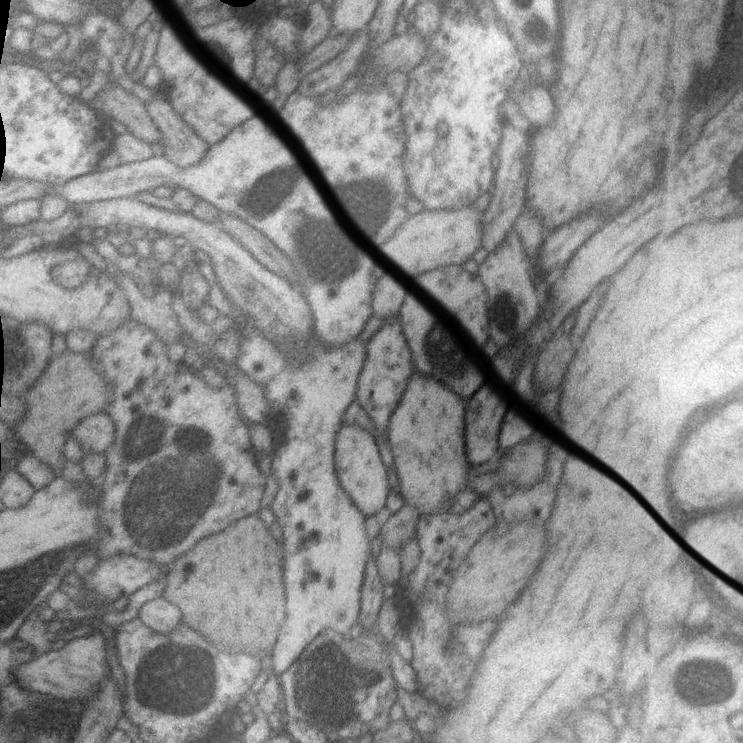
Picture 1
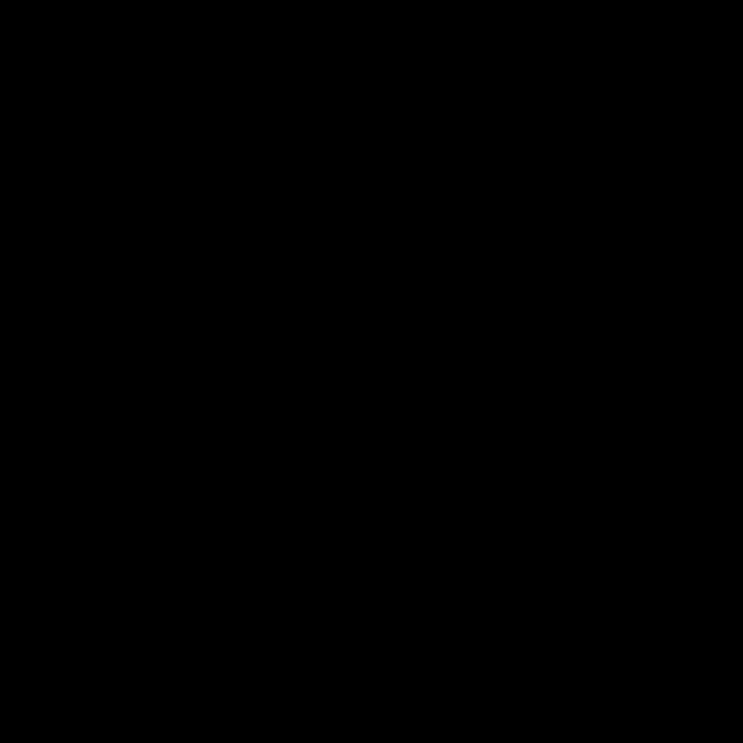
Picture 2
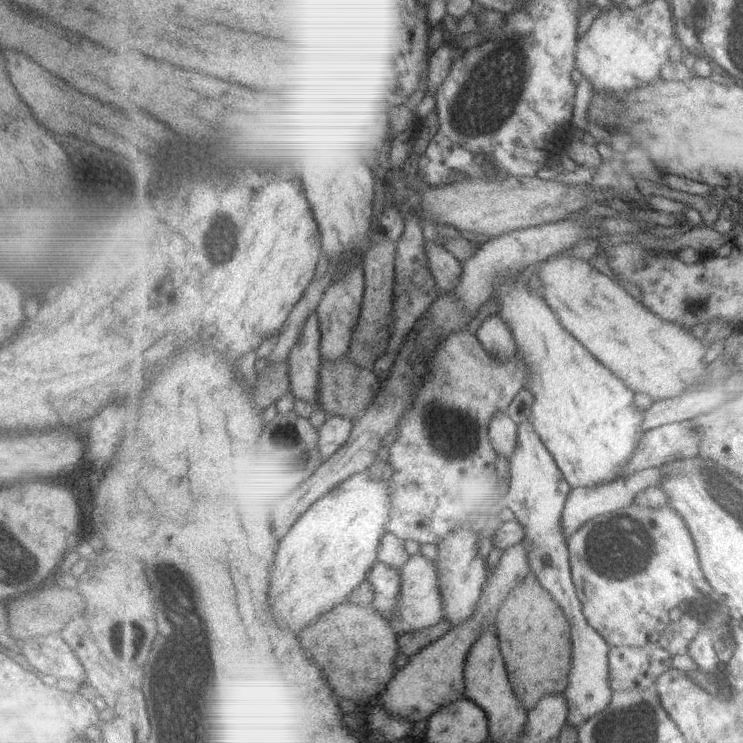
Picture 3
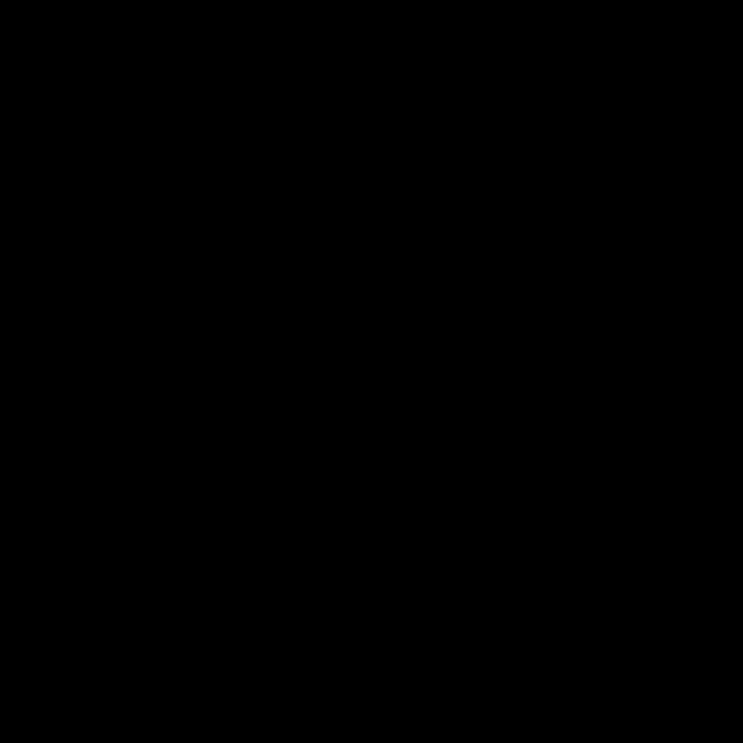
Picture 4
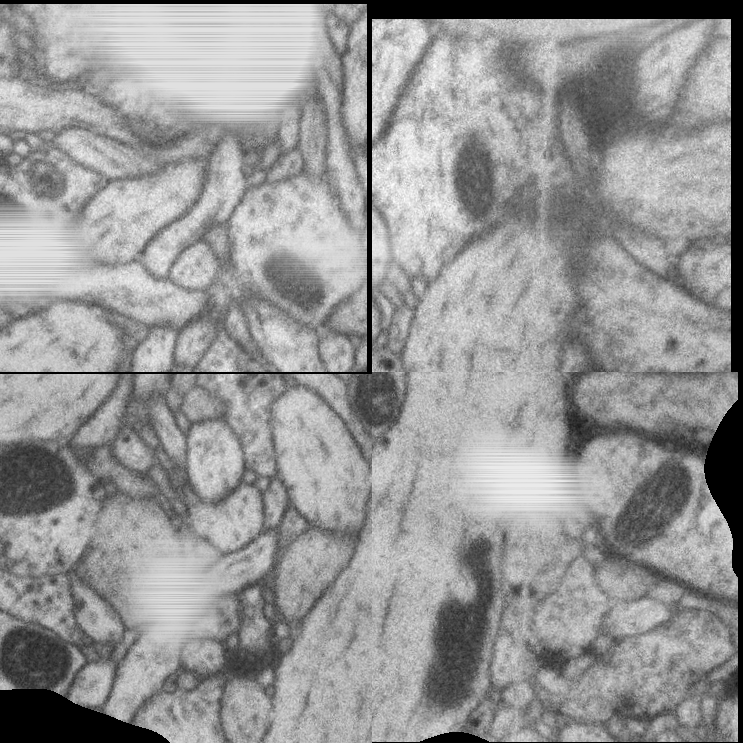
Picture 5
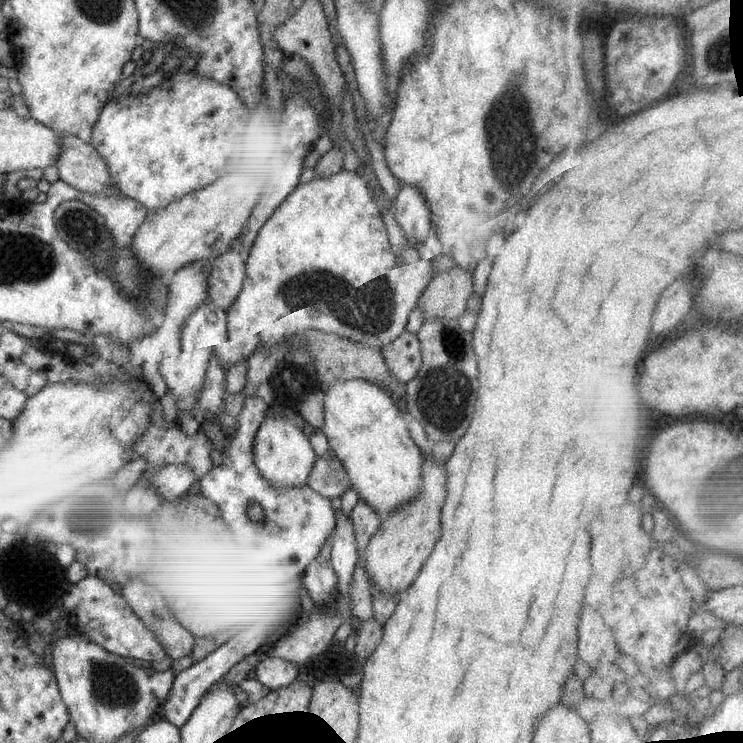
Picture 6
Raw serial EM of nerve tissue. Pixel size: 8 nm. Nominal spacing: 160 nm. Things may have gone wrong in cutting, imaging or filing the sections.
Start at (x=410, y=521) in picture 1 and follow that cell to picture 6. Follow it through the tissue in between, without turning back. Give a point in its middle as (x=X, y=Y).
(x=330, y=477)

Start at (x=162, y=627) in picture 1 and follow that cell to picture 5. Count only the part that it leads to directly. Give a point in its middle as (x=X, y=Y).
(x=103, y=625)

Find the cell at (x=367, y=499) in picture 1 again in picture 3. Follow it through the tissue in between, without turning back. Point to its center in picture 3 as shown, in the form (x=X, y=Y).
(x=462, y=573)

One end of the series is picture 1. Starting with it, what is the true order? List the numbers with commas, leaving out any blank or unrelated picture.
1, 6, 5, 3

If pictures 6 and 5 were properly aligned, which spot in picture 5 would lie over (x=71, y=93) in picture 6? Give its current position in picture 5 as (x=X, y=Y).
(x=56, y=55)

